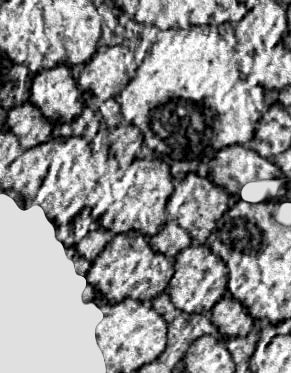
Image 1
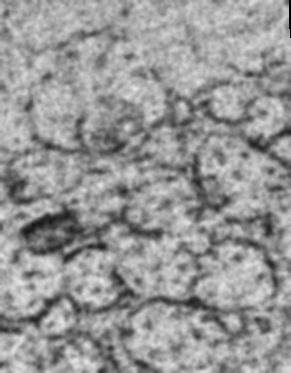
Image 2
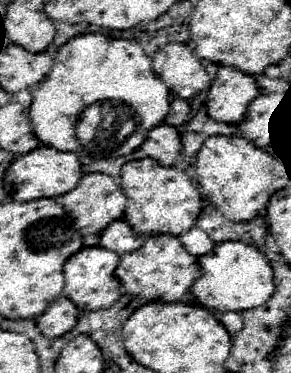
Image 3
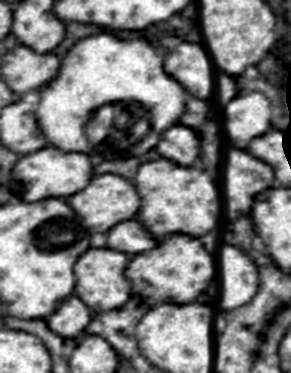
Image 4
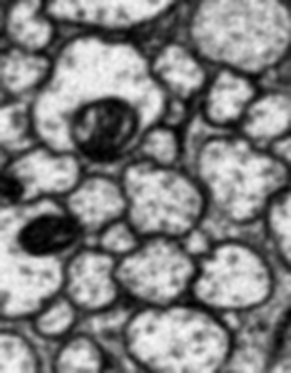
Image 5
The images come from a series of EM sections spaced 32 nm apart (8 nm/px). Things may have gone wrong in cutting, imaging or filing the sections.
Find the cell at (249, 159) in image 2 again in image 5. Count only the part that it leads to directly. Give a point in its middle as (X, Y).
(241, 181)

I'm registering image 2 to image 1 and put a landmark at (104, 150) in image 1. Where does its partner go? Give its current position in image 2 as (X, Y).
(186, 150)

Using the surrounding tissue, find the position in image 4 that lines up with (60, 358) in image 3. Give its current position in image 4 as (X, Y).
(74, 358)

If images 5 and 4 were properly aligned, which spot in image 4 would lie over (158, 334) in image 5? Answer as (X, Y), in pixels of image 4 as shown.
(170, 334)

